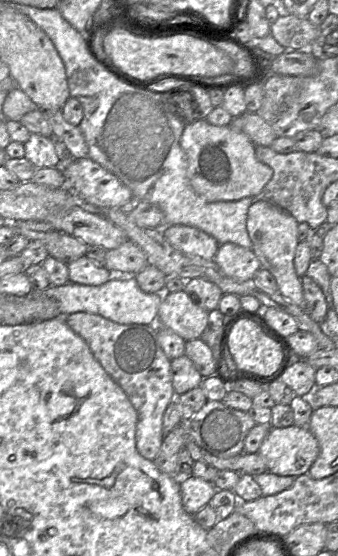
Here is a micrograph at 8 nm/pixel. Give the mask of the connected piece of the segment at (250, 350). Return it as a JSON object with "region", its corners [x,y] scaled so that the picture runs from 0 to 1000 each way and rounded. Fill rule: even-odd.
{"region":[[[719,574],[695,583],[675,621],[716,671],[799,674],[837,649],[831,622],[787,604],[746,576]]]}

